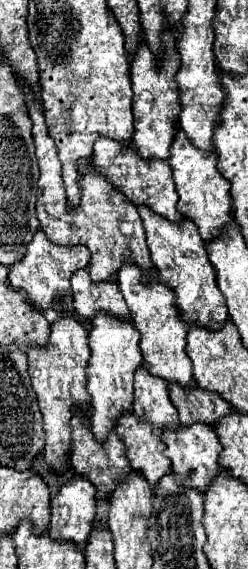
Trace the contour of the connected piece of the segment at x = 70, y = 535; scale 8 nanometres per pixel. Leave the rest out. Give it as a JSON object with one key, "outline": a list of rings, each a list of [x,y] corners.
{"outline":[[[76,475],[52,499],[52,523],[48,535],[58,541],[70,541],[84,549],[96,517],[96,489],[86,477]]]}

